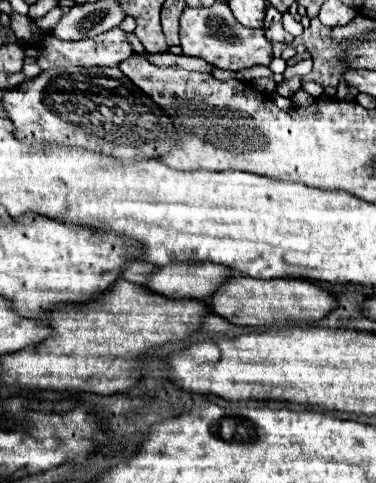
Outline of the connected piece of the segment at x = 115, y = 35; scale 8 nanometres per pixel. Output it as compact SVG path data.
M119 26L97 34L93 38L87 40L77 40L77 42L67 42L67 40L59 40L53 32L43 34L41 42L39 42L39 56L37 56L37 66L41 70L51 70L51 68L59 68L59 66L119 66L123 60L127 60L129 56L133 56L133 48L127 42L127 32L123 32Z

